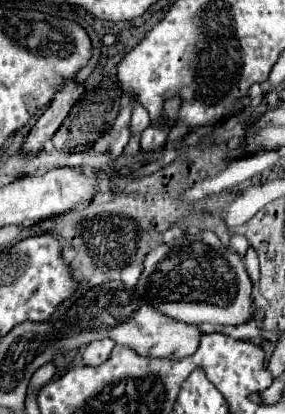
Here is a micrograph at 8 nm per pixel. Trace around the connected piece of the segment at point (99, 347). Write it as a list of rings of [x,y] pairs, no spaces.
[[[102,339],[102,341],[90,343],[90,345],[84,349],[84,353],[82,353],[84,363],[86,363],[86,365],[102,365],[102,363],[110,357],[110,351],[112,351],[114,345],[116,345],[116,343],[114,343],[112,339]]]

